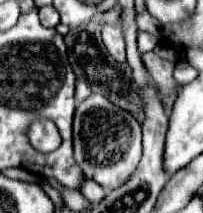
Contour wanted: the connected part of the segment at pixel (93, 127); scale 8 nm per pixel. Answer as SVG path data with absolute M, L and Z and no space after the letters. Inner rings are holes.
M93 94L75 110L73 148L85 176L111 192L129 180L141 160L141 124L127 110L113 106L105 96Z

